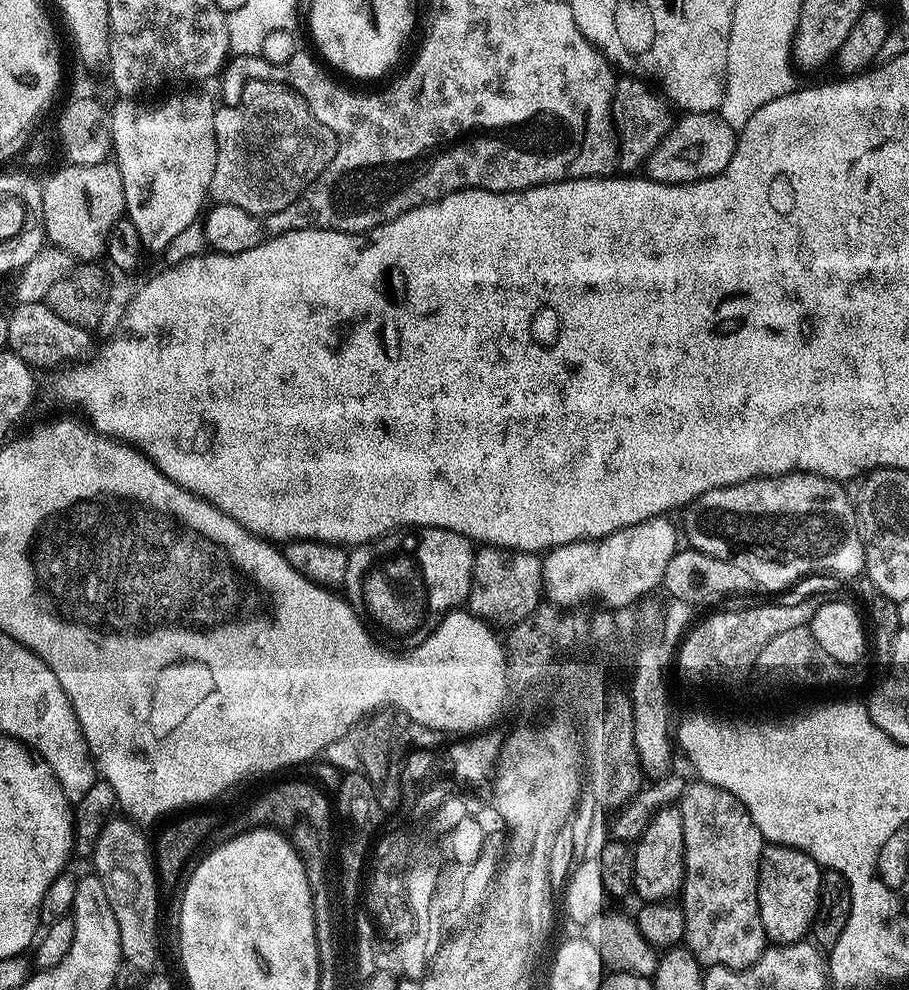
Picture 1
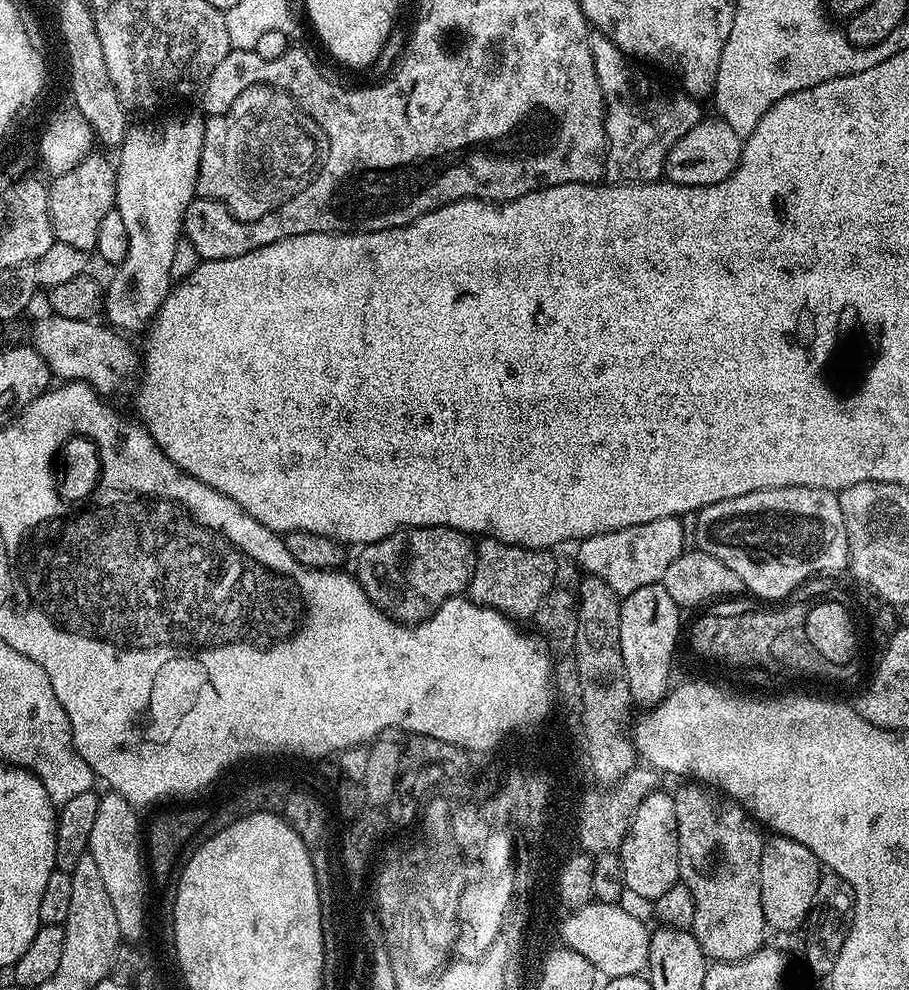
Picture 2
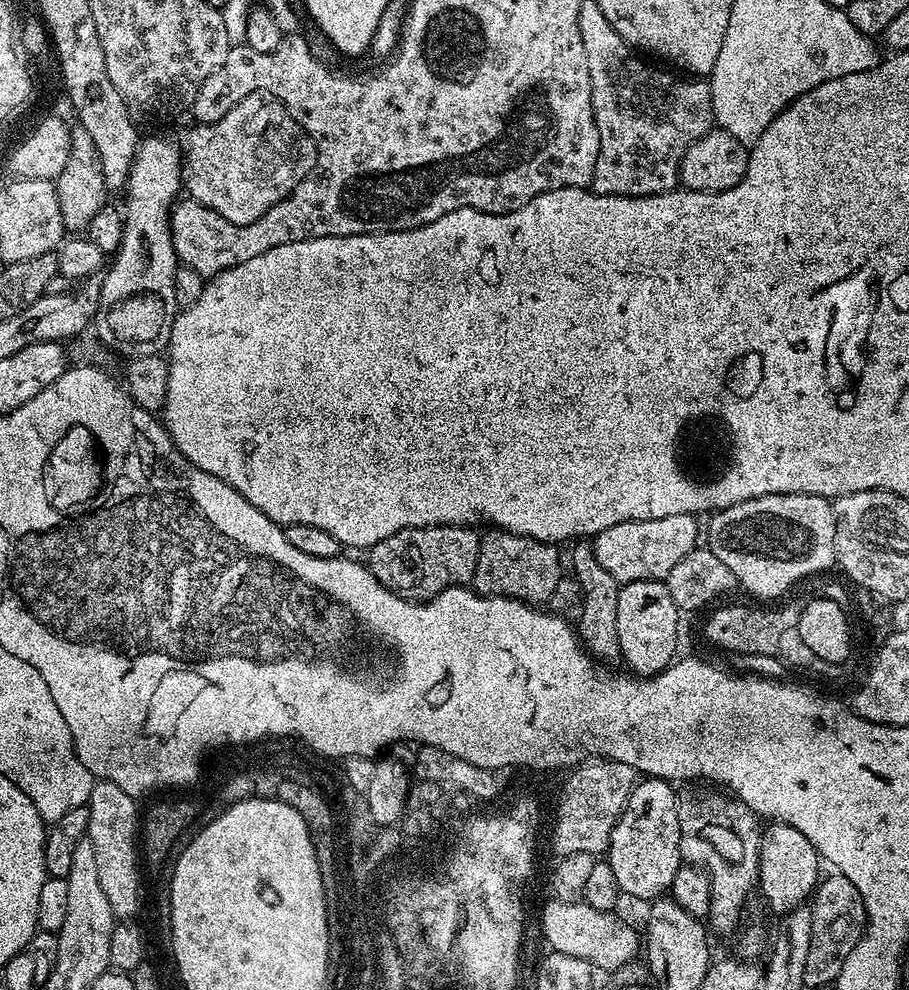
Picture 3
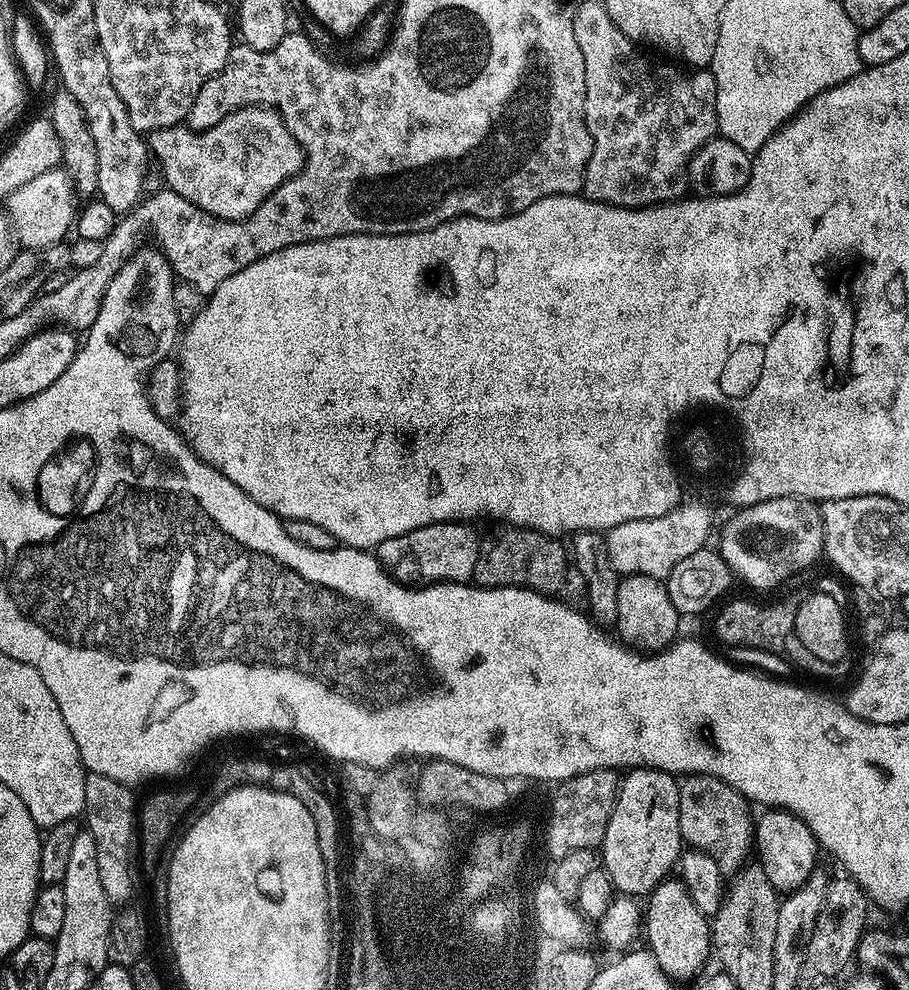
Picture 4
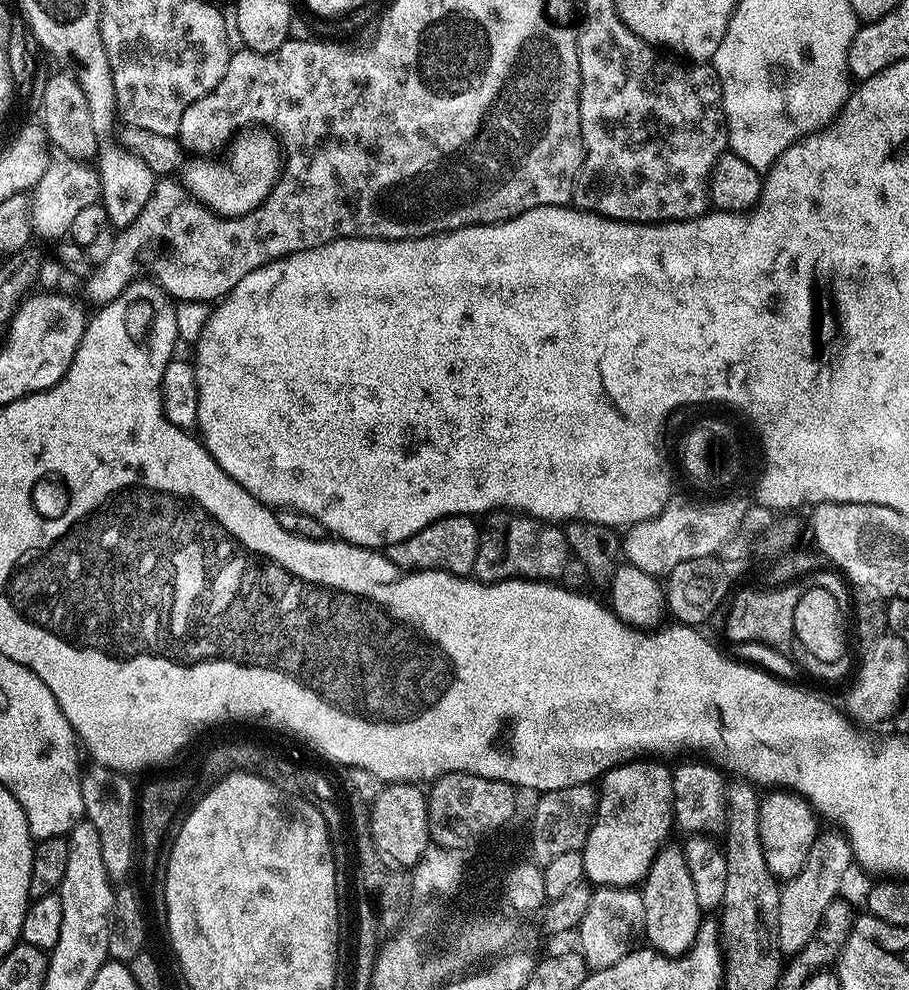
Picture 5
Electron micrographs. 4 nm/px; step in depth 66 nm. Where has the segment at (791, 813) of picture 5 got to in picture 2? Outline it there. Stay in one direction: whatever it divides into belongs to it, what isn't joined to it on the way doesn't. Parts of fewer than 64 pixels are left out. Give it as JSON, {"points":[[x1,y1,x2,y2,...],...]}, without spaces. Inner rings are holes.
{"points":[[775,834,769,835,762,846,760,859,760,889,764,923,776,932,792,932,805,927,814,906,814,893,822,875,822,865,814,853,806,850,802,842]]}

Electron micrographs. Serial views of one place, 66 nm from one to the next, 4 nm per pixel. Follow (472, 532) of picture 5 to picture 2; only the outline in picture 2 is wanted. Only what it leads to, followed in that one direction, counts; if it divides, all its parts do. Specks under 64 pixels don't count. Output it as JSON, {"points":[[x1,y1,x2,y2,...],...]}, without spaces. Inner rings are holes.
{"points":[[402,528,378,542,363,545,359,552,354,575,370,602,390,619,409,626,427,620,447,600,461,595,467,589,476,565,473,537,453,528]]}

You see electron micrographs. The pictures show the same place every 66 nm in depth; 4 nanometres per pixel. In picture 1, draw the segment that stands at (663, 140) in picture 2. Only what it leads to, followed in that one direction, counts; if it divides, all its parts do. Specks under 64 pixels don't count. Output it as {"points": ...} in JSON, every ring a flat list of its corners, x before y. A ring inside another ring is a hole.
{"points":[[624,74,616,81,612,95,612,121,616,123,618,141,618,168,624,174,636,174,647,165,657,146,666,138,674,123,673,105,649,81]]}

